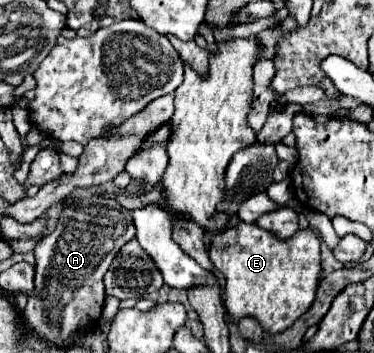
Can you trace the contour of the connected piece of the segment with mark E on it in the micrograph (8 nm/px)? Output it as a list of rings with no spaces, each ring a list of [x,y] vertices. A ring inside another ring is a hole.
[[[239,222],[213,238],[209,256],[217,272],[225,278],[223,304],[233,324],[249,316],[269,334],[279,334],[303,316],[317,292],[317,274],[321,270],[321,240],[313,230],[299,230],[291,240],[279,240],[257,224]]]

